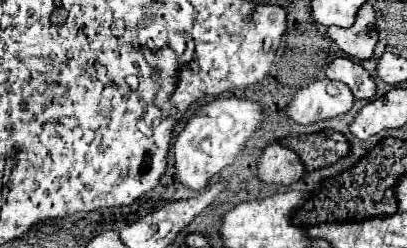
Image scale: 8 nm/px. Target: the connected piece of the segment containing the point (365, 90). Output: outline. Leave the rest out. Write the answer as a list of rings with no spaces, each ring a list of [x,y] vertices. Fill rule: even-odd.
[[[347,57],[333,59],[325,71],[327,79],[345,83],[355,99],[371,99],[375,93],[375,81],[373,77],[355,61]]]

